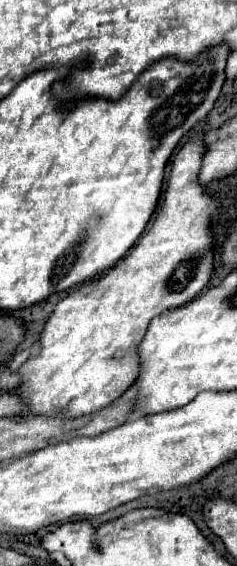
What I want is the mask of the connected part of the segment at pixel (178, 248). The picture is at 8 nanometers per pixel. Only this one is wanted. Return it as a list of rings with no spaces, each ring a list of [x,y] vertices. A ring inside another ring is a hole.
[[[193,137],[179,149],[171,165],[171,179],[167,181],[167,191],[163,195],[161,209],[155,213],[155,219],[151,221],[147,233],[143,233],[137,245],[111,269],[89,279],[91,291],[87,293],[87,297],[81,297],[81,285],[79,285],[65,299],[57,303],[39,339],[41,353],[37,357],[29,357],[19,367],[23,383],[17,395],[31,405],[29,415],[79,417],[103,409],[105,405],[119,399],[133,385],[133,381],[141,371],[137,345],[143,341],[149,321],[167,309],[189,303],[209,283],[215,269],[213,265],[215,239],[211,231],[211,221],[219,213],[221,205],[199,183],[201,159],[205,151],[207,145],[203,137]],[[189,263],[193,263],[191,271],[187,269]]]

